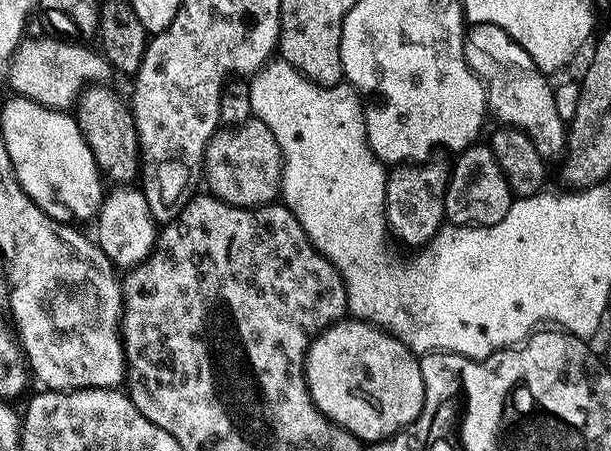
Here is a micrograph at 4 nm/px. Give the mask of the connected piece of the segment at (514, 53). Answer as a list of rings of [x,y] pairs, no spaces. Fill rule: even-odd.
[[[477,24],[466,37],[466,60],[470,69],[486,85],[486,99],[494,112],[508,126],[517,126],[530,135],[539,150],[545,149],[554,139],[565,141],[568,124],[556,114],[556,102],[551,81],[539,70],[529,54],[500,26]]]

